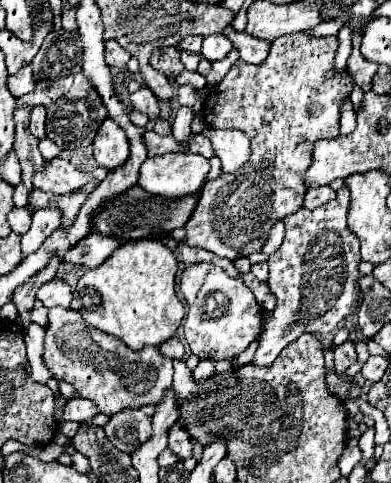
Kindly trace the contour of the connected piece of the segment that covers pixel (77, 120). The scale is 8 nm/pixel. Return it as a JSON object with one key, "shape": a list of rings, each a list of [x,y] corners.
{"shape":[[[77,73],[69,93],[65,93],[59,101],[47,107],[47,121],[45,121],[47,137],[63,149],[83,149],[93,143],[95,133],[103,123],[103,119],[107,119],[107,109],[103,105],[103,99],[95,91],[95,87],[87,81],[87,77],[83,77],[83,73]]]}

